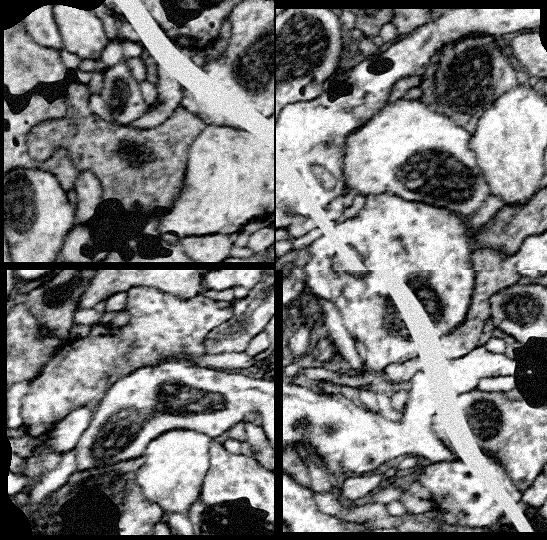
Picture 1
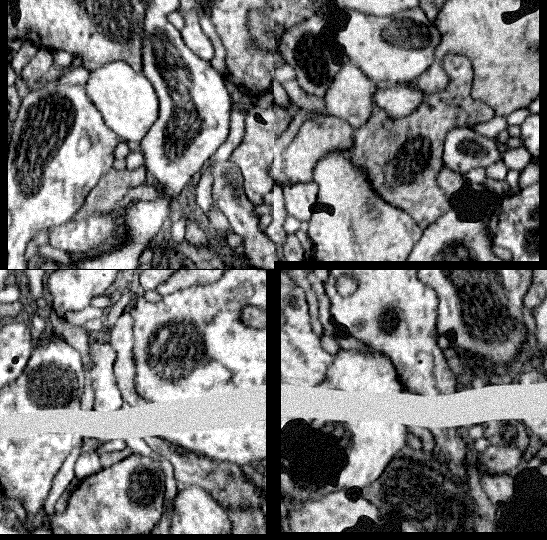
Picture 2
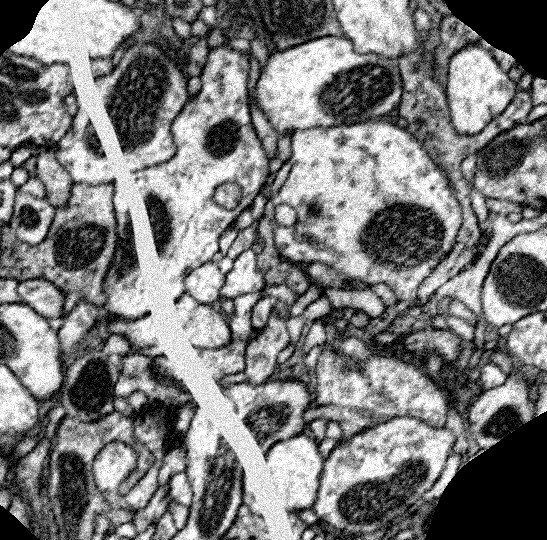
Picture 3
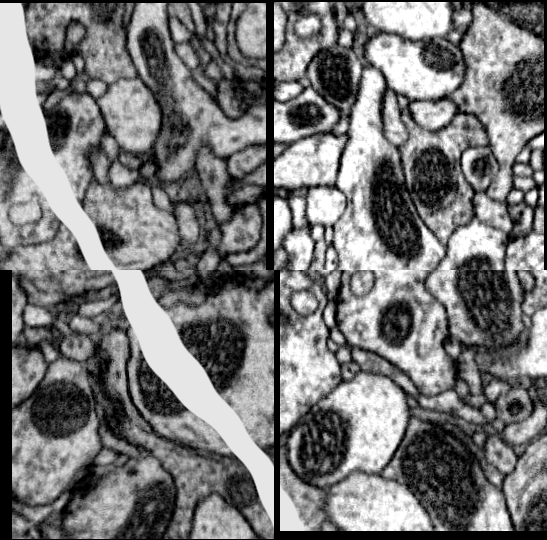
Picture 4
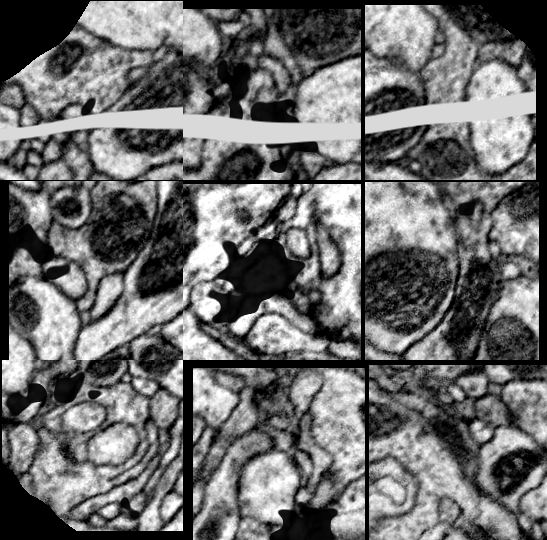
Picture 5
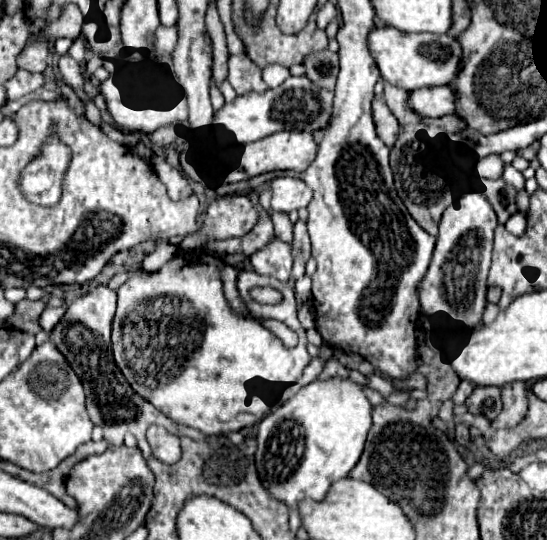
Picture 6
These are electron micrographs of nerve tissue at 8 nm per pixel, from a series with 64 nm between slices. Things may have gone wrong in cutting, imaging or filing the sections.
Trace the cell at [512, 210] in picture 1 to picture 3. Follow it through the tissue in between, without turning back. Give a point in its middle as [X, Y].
[457, 30]

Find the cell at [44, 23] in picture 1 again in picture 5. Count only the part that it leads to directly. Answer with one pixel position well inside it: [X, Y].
[3, 171]

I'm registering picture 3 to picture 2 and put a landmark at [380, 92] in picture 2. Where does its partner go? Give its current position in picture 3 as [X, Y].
[60, 319]

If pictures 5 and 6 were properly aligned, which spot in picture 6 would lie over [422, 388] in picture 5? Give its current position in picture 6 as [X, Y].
[90, 280]

